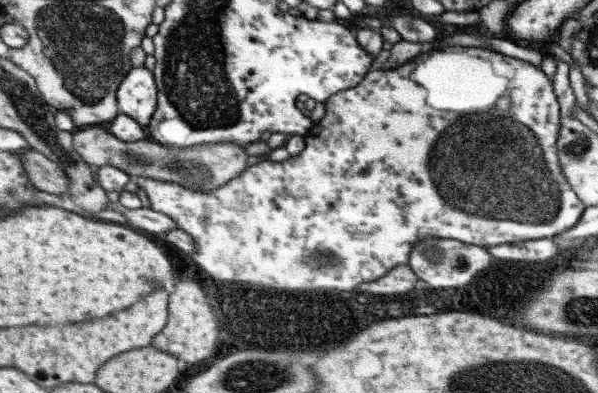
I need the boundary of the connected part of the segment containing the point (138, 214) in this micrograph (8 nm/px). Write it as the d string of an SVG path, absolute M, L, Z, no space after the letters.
M108 202L106 203L106 210L116 211L116 213L123 215L130 227L138 227L159 236L177 228L177 225L167 215L149 208L126 209L118 202Z

